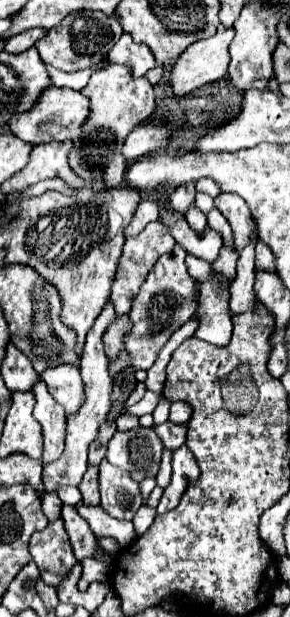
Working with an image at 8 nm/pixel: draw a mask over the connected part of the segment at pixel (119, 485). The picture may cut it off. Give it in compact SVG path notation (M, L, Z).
M100 462L100 506L118 520L131 521L144 504L140 484L126 474L126 470Z

